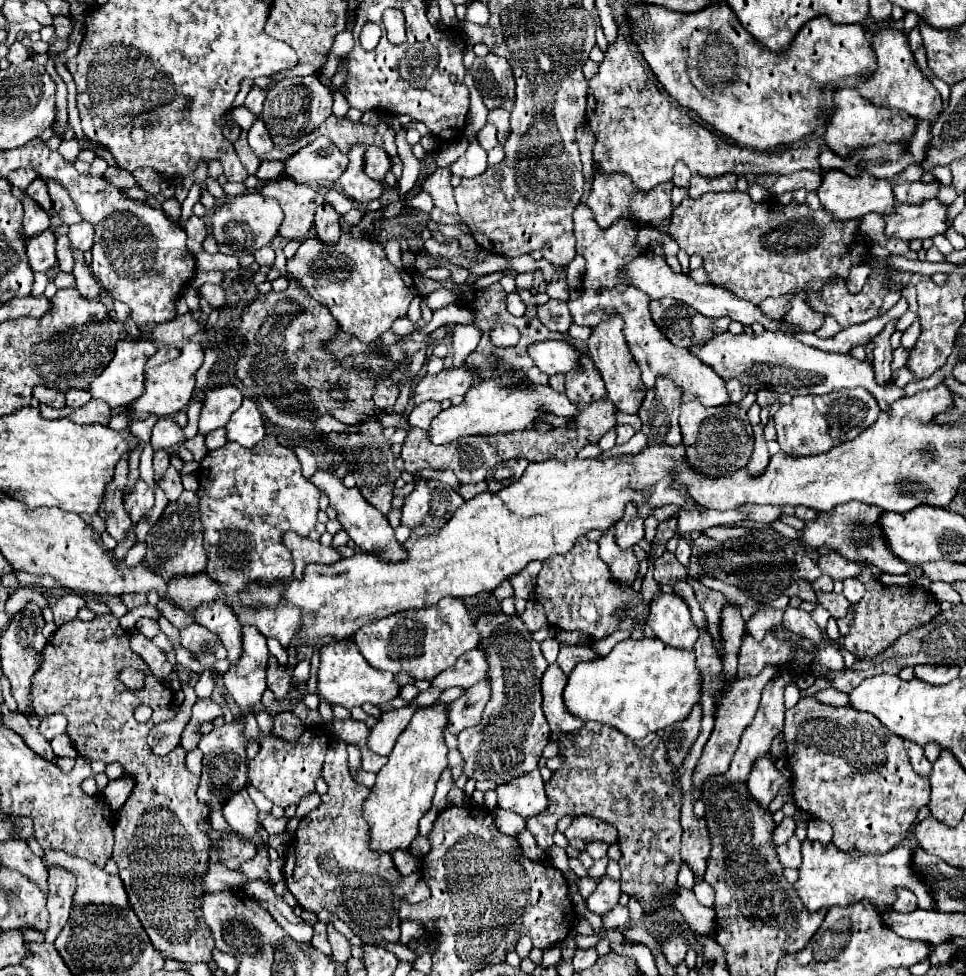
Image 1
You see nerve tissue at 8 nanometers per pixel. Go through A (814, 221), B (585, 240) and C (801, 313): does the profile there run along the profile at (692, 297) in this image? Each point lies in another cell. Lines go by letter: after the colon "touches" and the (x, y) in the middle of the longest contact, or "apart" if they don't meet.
A: touches (733, 293)
B: touches (629, 281)
C: touches (790, 325)

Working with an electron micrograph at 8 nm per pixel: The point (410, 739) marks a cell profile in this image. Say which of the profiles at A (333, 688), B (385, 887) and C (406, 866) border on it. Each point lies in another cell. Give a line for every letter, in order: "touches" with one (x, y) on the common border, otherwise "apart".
A: apart
B: touches (369, 828)
C: touches (399, 848)

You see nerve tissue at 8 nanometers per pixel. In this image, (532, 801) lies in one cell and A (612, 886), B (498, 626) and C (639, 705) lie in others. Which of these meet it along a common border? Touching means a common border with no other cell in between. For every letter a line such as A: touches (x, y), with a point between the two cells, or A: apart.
A: apart
B: touches (518, 776)
C: apart

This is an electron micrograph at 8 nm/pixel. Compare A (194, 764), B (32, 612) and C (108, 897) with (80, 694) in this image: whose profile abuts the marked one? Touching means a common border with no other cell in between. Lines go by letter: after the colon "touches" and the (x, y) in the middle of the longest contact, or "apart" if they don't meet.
A: touches (187, 767)
B: touches (34, 672)
C: touches (126, 891)

